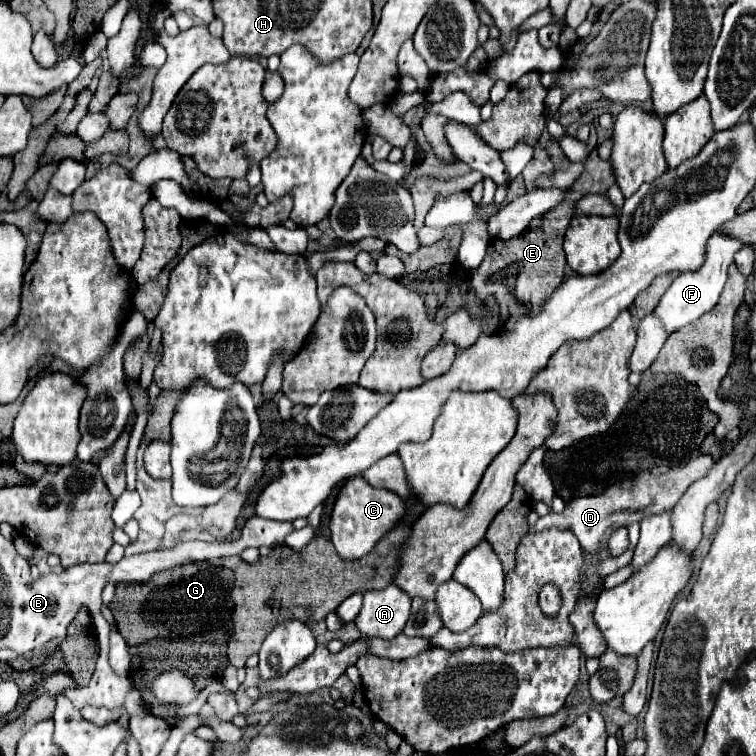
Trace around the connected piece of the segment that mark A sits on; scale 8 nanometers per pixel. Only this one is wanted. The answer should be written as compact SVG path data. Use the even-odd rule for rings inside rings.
M397 585L365 593L363 607L355 619L363 637L393 639L403 631L411 611L411 597Z

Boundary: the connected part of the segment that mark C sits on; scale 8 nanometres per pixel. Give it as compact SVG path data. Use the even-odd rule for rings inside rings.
M351 477L343 485L335 501L329 525L331 541L339 557L345 557L347 561L357 561L357 557L371 553L377 541L381 541L381 537L385 537L385 533L389 533L403 515L405 515L405 503L397 493L371 487L363 477Z

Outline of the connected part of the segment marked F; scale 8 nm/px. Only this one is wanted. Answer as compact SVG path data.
M717 233L709 239L707 243L707 259L703 263L703 267L699 271L691 271L691 273L681 273L671 287L665 291L665 295L661 297L655 313L661 317L665 329L669 333L697 321L703 313L709 313L709 309L713 309L719 301L719 295L723 291L723 285L727 281L727 269L733 263L733 255L741 249L741 239L737 237L729 237L725 233Z

